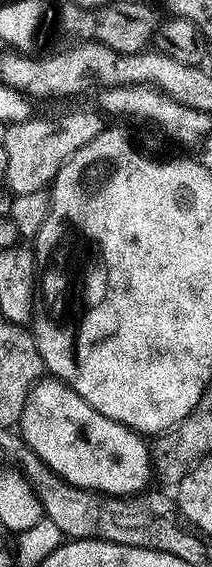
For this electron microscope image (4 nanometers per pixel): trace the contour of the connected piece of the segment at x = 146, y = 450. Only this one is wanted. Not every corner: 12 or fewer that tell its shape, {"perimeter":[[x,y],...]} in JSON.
{"perimeter":[[36,381],[18,432],[65,483],[132,498],[145,437]]}

